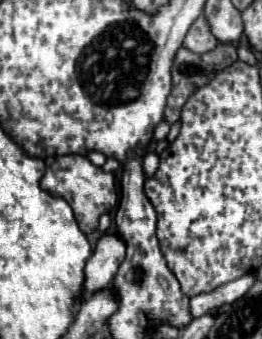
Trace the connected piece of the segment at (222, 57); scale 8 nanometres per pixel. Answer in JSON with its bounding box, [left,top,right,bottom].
[165,43,237,125]

